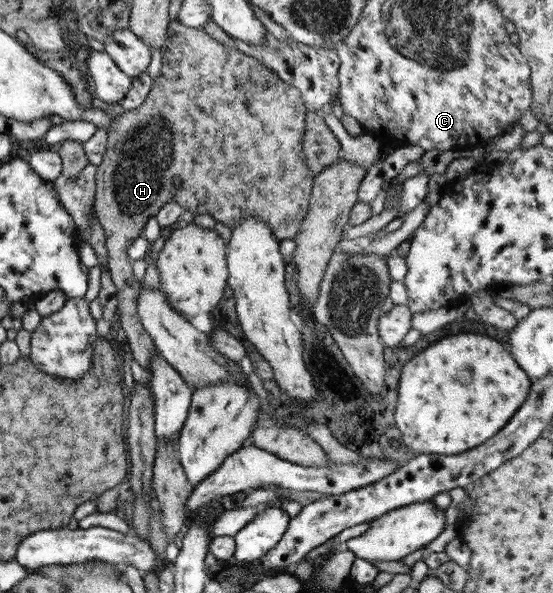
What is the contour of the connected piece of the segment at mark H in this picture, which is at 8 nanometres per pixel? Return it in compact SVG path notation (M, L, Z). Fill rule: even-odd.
M176 19L168 24L168 33L166 33L166 50L168 53L161 53L162 67L159 75L151 84L150 92L144 102L136 109L130 109L120 115L113 117L113 122L109 125L109 133L106 135L105 150L100 165L96 167L95 194L93 199L93 213L98 223L104 231L104 243L106 248L107 270L109 271L111 281L117 289L117 310L119 311L119 322L122 331L126 336L131 355L141 368L149 374L149 361L154 356L160 356L155 350L152 338L146 333L146 330L140 323L140 318L136 314L136 298L139 294L139 282L132 276L132 260L126 256L126 247L131 241L142 234L144 224L150 217L169 201L175 201L180 207L188 207L193 214L206 213L219 221L221 225L229 227L231 230L242 218L261 218L265 221L267 228L270 229L274 239L292 239L296 235L300 222L305 216L308 209L308 200L310 188L313 183L314 174L306 168L302 155L301 139L304 129L304 116L307 112L301 99L300 93L280 80L271 70L268 70L261 62L241 53L236 49L225 47L211 39L200 28L184 27Z

